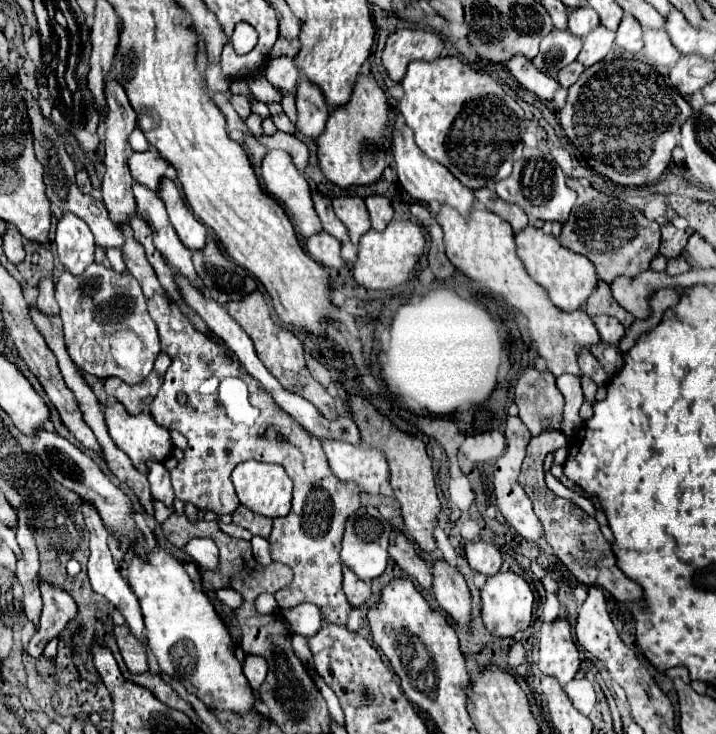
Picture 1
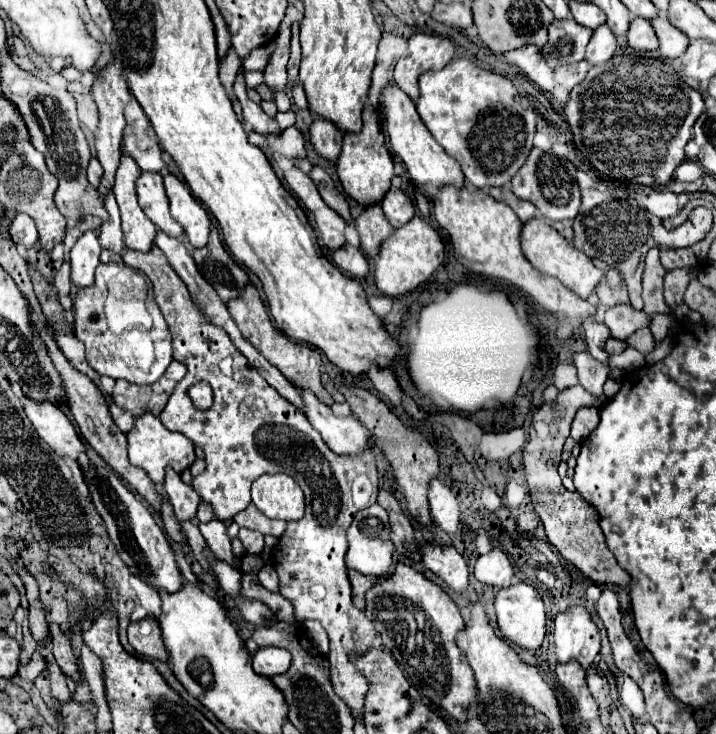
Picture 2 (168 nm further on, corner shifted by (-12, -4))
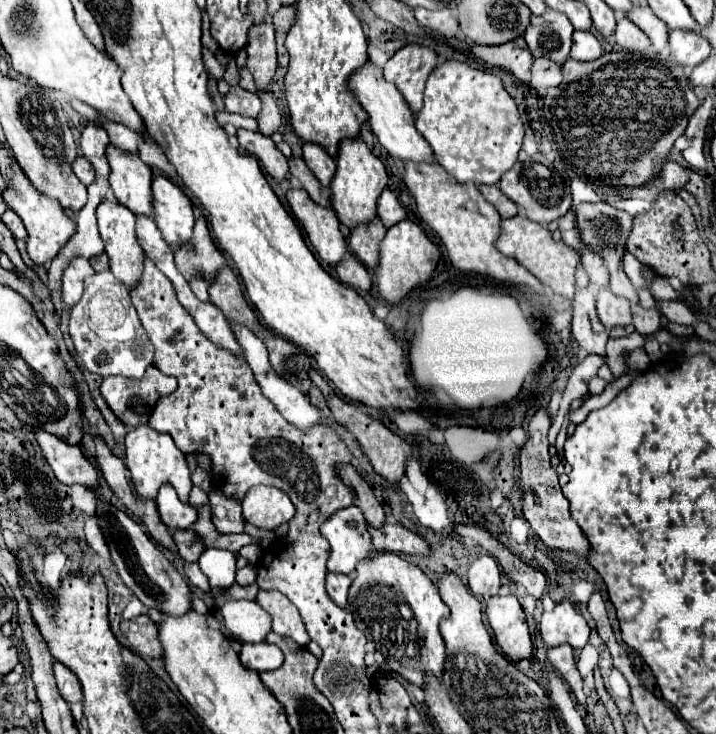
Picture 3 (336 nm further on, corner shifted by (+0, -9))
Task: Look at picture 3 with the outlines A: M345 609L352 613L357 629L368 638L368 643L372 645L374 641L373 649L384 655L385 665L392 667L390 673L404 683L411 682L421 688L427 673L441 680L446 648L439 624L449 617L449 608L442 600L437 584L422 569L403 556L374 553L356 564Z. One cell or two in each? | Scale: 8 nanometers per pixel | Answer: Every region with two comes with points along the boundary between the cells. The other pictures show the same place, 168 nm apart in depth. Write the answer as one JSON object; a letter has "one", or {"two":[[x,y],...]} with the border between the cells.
{"A":"one"}

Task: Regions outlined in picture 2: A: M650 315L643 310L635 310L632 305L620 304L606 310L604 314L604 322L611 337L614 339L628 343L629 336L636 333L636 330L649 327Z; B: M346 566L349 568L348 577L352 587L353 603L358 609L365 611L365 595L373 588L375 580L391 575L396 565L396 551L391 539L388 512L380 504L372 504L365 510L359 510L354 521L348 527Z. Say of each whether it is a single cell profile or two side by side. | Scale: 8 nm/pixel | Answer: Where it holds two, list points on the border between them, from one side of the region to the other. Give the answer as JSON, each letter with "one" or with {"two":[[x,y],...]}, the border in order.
{"A":"one","B":{"two":[[349,569],[359,571],[374,580]]}}

